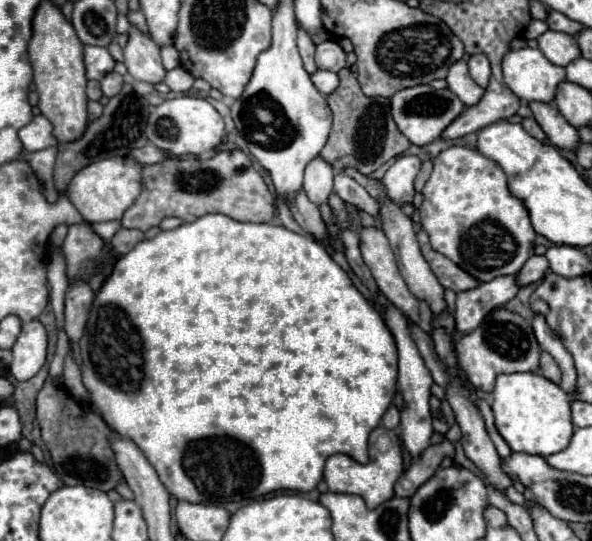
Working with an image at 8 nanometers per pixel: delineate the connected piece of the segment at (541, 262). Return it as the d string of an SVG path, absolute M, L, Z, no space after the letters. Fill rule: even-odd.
M532 255L532 257L524 263L524 267L518 271L518 275L516 275L516 285L518 285L518 287L524 287L524 285L538 283L546 271L548 271L548 259L546 259L546 257Z

